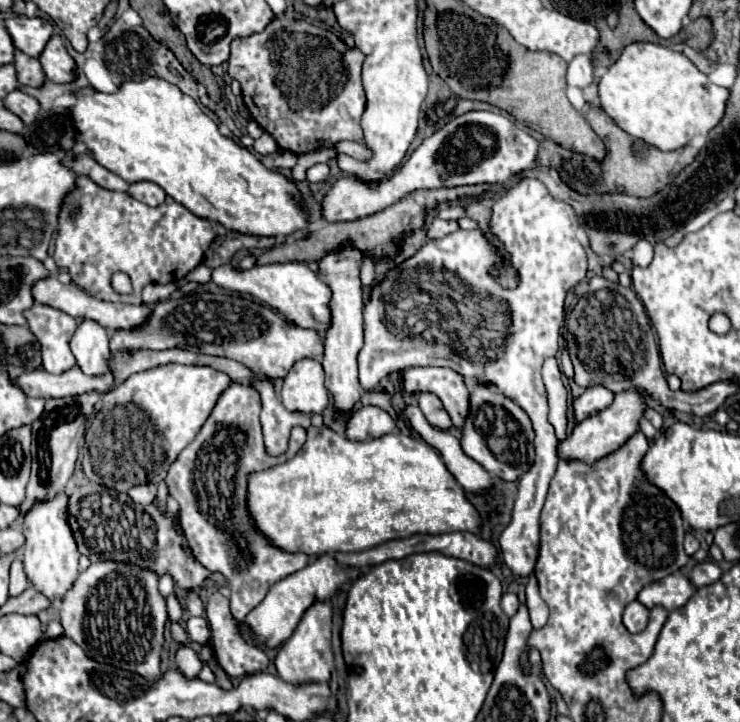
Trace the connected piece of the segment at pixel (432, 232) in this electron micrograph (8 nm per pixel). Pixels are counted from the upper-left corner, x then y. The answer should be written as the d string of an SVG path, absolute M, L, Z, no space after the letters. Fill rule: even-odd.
M434 219L434 223L428 225L426 237L428 237L428 239L440 239L440 237L444 237L444 235L448 235L448 233L452 233L452 231L456 231L456 229L458 229L458 225L456 225L454 221Z

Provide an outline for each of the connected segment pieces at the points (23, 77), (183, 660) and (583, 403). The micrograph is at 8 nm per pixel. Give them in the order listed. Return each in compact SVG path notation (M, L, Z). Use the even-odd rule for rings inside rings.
M16 51L14 55L14 67L16 67L16 77L18 83L30 85L30 87L40 87L44 83L44 73L40 67L40 61L34 57L28 57L22 51Z
M182 645L176 653L176 667L186 675L186 677L196 677L202 669L202 661L198 659L198 653L188 647L188 645Z
M596 385L596 387L588 387L580 397L576 397L572 401L574 407L574 421L580 423L586 417L592 417L596 413L600 413L602 409L606 409L610 403L614 401L614 393Z

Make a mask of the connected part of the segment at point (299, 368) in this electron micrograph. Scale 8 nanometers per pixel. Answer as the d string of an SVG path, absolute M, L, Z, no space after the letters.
M296 361L284 379L280 397L288 411L300 411L306 415L322 413L328 407L328 389L324 387L324 371L320 361Z

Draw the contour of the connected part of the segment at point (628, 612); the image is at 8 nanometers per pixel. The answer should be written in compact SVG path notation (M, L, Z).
M632 601L632 603L626 605L626 609L624 609L624 617L622 617L624 627L626 627L630 633L640 633L640 631L646 629L648 615L650 615L650 611L648 611L642 603Z

